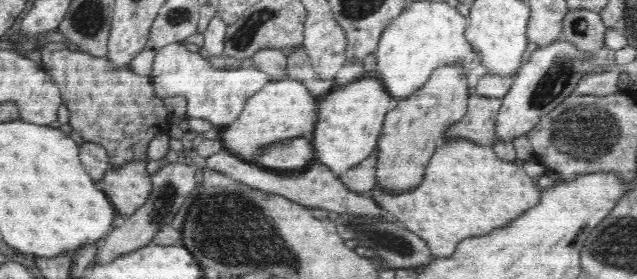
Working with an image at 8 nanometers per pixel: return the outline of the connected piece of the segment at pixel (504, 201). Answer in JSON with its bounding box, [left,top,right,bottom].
[367,96,542,258]

